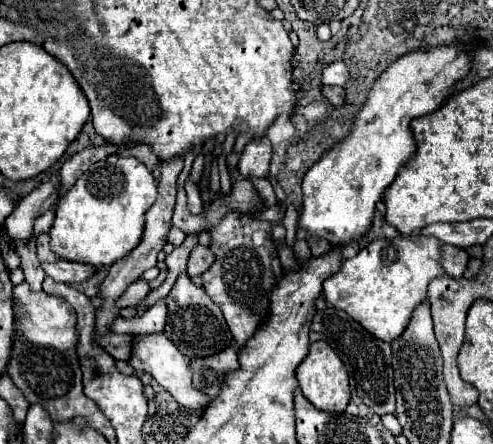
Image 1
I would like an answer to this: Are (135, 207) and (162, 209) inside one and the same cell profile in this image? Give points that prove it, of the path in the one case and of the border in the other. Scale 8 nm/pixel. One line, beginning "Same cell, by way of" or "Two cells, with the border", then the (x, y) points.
Two cells, with the border (108, 267), (127, 256), (141, 242), (145, 231), (146, 213), (151, 208), (152, 203), (155, 203), (155, 200), (157, 200), (157, 180)

